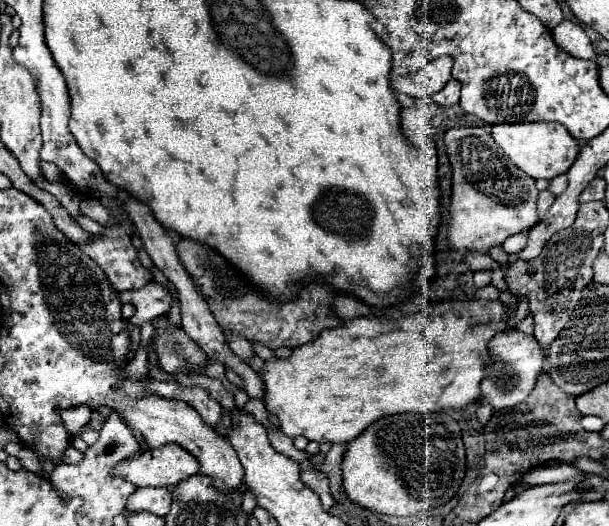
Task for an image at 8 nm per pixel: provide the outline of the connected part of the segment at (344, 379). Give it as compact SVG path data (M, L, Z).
M475 299L475 301L467 301L467 303L445 301L445 303L439 303L439 307L431 315L428 315L425 310L421 310L416 314L407 315L405 319L401 319L395 325L393 323L383 323L377 317L357 317L357 319L351 319L351 321L343 323L341 327L331 327L329 331L323 331L313 343L307 343L305 347L293 349L291 357L287 357L287 359L273 357L273 359L265 361L265 365L259 373L261 379L263 379L263 385L265 385L263 403L265 403L267 413L277 417L279 427L287 437L295 439L295 437L303 435L305 439L317 441L317 443L347 443L347 441L355 439L357 435L361 435L361 431L365 427L369 427L369 423L385 417L385 415L393 415L393 413L435 413L435 411L447 411L447 409L459 411L459 409L465 409L471 401L479 399L479 383L485 377L483 367L491 361L487 343L495 333L505 331L505 329L507 329L507 309L505 309L505 305L501 305L499 301L483 301L483 299Z

